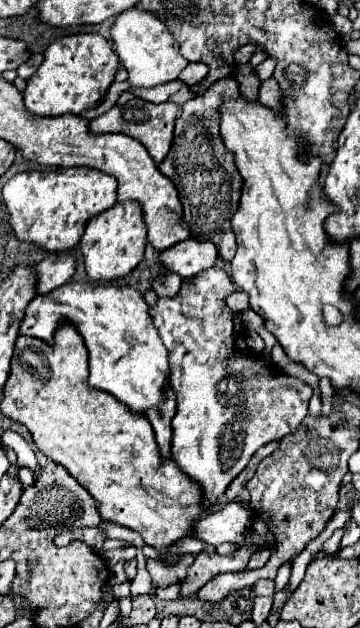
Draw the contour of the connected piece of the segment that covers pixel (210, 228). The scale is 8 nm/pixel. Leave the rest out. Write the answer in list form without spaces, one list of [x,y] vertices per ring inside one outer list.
[[[235,77],[215,81],[203,95],[189,99],[175,121],[173,143],[167,157],[159,163],[159,171],[173,181],[183,205],[183,219],[197,241],[211,241],[217,245],[219,257],[229,263],[235,255],[237,243],[231,229],[231,217],[237,213],[243,179],[237,171],[233,153],[225,147],[219,135],[219,109],[225,99],[239,99],[239,83]]]

